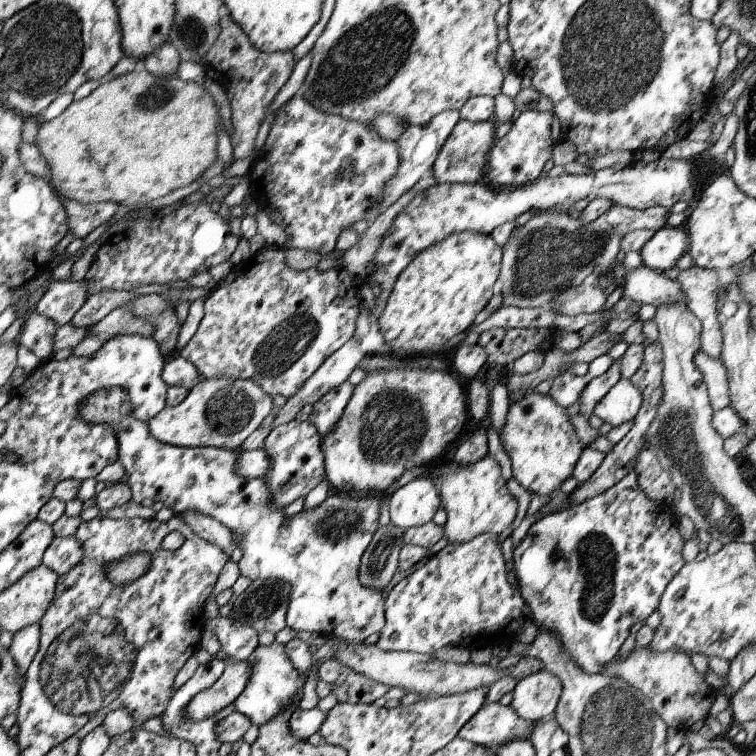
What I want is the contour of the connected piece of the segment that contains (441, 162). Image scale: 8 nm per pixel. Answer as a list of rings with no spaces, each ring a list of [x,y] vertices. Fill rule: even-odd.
[[[470,120],[458,121],[444,146],[440,149],[433,164],[436,183],[480,183],[485,182],[486,164],[488,164],[488,152],[497,139],[496,128],[498,124],[493,120],[470,122]]]

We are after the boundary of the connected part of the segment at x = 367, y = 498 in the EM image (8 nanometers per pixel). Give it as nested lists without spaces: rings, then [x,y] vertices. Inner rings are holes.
[[[110,386],[92,392],[80,404],[80,416],[88,424],[104,424],[110,426],[118,439],[119,460],[126,472],[126,482],[131,488],[131,500],[140,504],[150,498],[155,502],[163,502],[163,506],[172,508],[176,515],[184,510],[194,510],[200,514],[208,514],[234,532],[240,542],[236,546],[242,550],[242,558],[238,562],[240,574],[254,581],[256,578],[275,577],[290,584],[290,604],[286,610],[286,624],[292,630],[300,632],[320,632],[330,640],[343,638],[360,642],[370,634],[382,630],[385,623],[385,606],[383,592],[376,588],[366,588],[360,584],[359,568],[361,558],[372,538],[380,527],[378,514],[383,506],[384,496],[371,494],[357,496],[347,492],[330,494],[316,508],[306,508],[296,516],[286,516],[284,510],[274,508],[272,492],[264,478],[242,478],[236,470],[239,450],[224,448],[179,447],[158,442],[149,424],[132,416],[132,404],[120,386]]]

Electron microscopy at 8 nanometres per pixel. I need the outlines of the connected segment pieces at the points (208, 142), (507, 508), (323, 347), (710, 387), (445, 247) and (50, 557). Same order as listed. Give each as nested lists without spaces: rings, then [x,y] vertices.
[[[143,67],[110,77],[87,97],[74,100],[58,117],[40,121],[34,144],[50,168],[51,186],[80,204],[114,202],[127,210],[142,207],[198,180],[218,154],[220,109],[203,85],[180,77],[160,78]]]
[[[486,456],[468,466],[453,466],[448,458],[437,462],[438,468],[434,478],[440,479],[439,493],[441,506],[445,508],[447,520],[444,524],[444,537],[448,543],[466,544],[481,534],[496,534],[498,536],[516,518],[518,500],[510,495],[506,487],[507,481],[502,477],[500,464]]]
[[[265,246],[234,266],[230,275],[211,290],[204,301],[204,317],[180,355],[198,368],[201,379],[250,379],[273,399],[276,396],[288,399],[329,356],[354,336],[363,304],[360,288],[360,279],[345,268],[294,270],[286,264],[284,249]]]
[[[700,349],[696,352],[694,362],[703,374],[713,410],[722,410],[730,405],[727,368],[721,358],[712,358]]]
[[[476,232],[452,234],[446,240],[420,252],[396,279],[392,294],[377,320],[385,344],[390,347],[390,354],[408,358],[430,356],[440,351],[440,346],[446,346],[451,338],[466,332],[497,291],[502,257],[503,248],[490,235]]]
[[[75,535],[55,536],[52,544],[44,552],[42,565],[62,576],[69,570],[75,569],[76,566],[80,566],[82,558],[84,558],[83,546]]]

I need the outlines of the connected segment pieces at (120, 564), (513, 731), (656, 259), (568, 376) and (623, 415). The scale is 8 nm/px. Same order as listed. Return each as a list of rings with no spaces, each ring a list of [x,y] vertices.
[[[136,552],[136,554],[124,556],[122,560],[108,564],[106,578],[116,586],[130,584],[148,572],[150,562],[152,562],[152,556],[148,552]]]
[[[485,704],[458,732],[458,736],[477,745],[497,750],[512,740],[530,739],[536,722],[520,718],[512,706]]]
[[[684,225],[666,226],[655,231],[654,236],[642,246],[640,256],[643,265],[665,271],[673,268],[688,250],[689,234]]]
[[[564,371],[552,379],[549,390],[550,398],[569,411],[574,411],[580,400],[580,394],[590,378],[588,376],[577,376],[569,371]]]
[[[621,378],[598,402],[598,406],[594,408],[594,414],[603,422],[617,427],[633,420],[642,402],[642,391],[638,390],[630,379]]]

